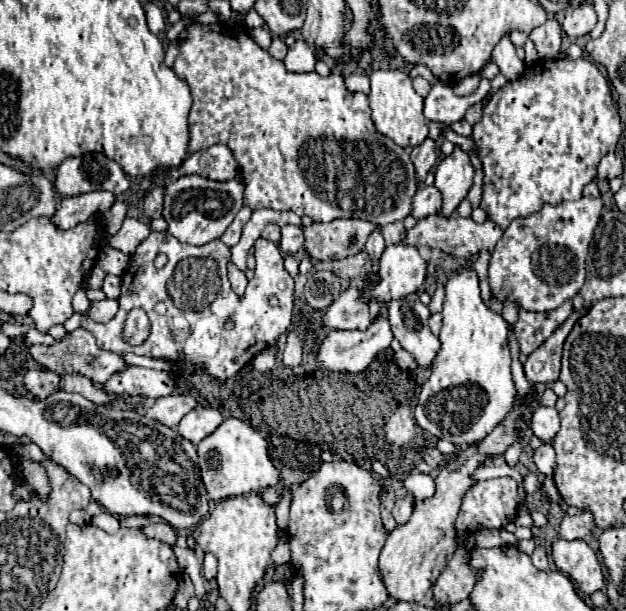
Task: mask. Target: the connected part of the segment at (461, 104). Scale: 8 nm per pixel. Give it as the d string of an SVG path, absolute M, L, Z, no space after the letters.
M481 76L479 88L469 96L457 96L457 94L453 94L451 86L447 86L443 82L437 82L431 88L429 96L425 98L423 114L425 114L425 118L429 118L433 122L451 126L453 122L457 122L457 120L461 120L465 116L465 110L469 106L483 100L489 92L491 92L491 84L489 84L489 80L485 76Z

